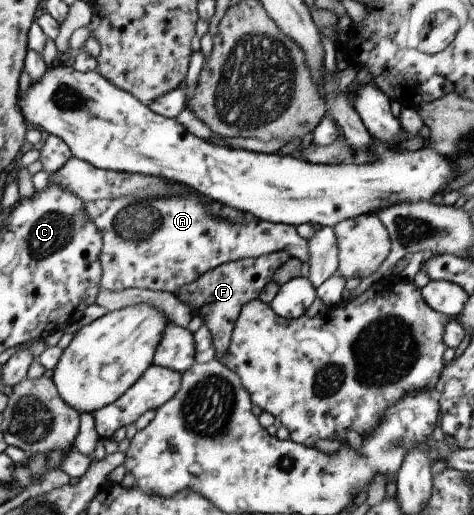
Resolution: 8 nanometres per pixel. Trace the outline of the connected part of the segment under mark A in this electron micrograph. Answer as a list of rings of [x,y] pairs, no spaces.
[[[193,190],[173,194],[173,198],[163,199],[159,196],[139,195],[121,196],[120,198],[98,199],[83,202],[83,212],[95,226],[95,230],[102,236],[101,249],[97,260],[101,268],[99,286],[108,291],[121,291],[126,288],[139,290],[173,290],[191,284],[201,274],[219,266],[220,264],[243,260],[243,258],[259,257],[262,255],[287,252],[290,257],[307,263],[307,252],[304,249],[304,239],[299,238],[295,227],[282,223],[257,221],[256,219],[244,219],[241,224],[223,220],[219,216],[213,216],[207,210],[207,204],[203,200],[195,198]]]

